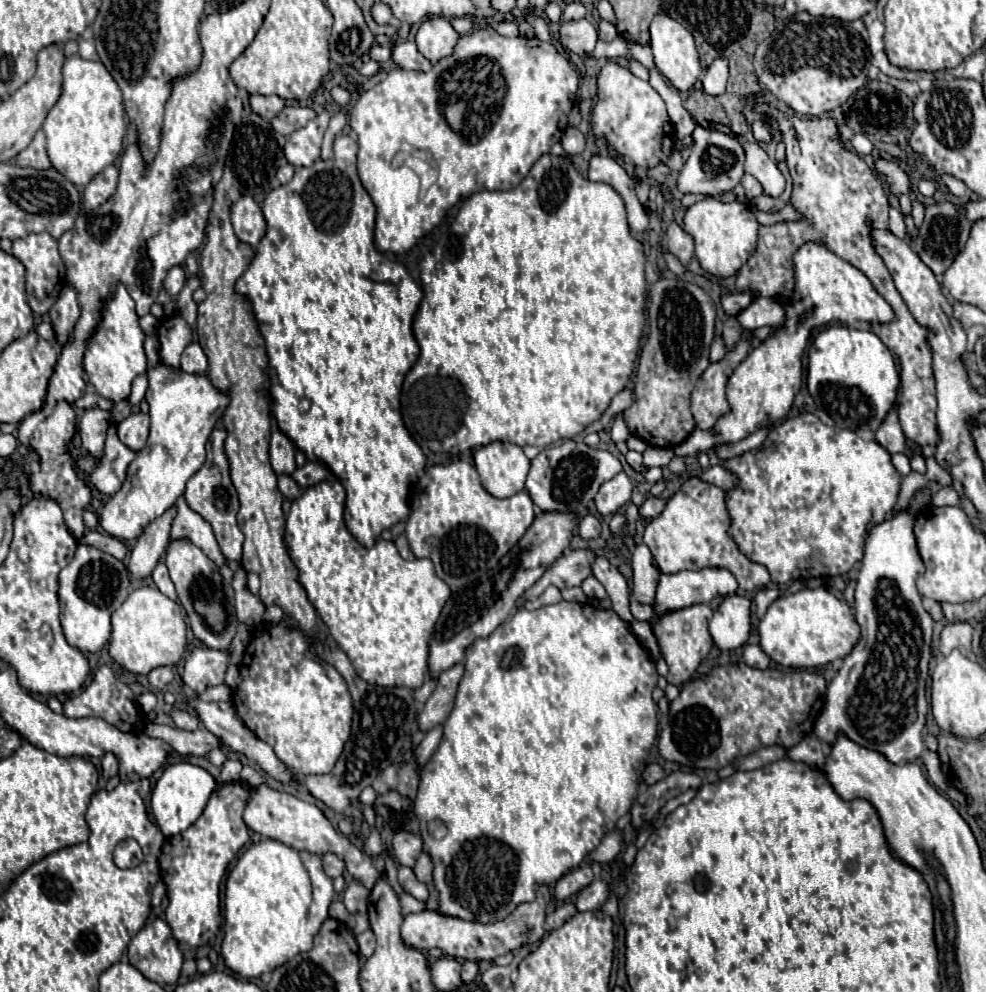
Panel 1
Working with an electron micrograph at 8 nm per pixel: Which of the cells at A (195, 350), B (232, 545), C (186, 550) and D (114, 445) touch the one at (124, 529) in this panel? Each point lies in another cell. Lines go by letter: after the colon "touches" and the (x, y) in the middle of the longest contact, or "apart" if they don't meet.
A: touches (191, 373)
B: touches (203, 463)
C: apart
D: touches (124, 478)

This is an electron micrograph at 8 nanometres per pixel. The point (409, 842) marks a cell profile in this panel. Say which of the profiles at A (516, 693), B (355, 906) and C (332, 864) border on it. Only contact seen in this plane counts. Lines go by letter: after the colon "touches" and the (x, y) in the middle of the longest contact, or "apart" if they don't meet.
A: touches (422, 841)
B: apart
C: apart

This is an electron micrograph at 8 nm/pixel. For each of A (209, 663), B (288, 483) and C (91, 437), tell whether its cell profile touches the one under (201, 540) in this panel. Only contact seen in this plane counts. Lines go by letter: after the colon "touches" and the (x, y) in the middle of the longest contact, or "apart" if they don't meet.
A: apart
B: apart
C: apart

